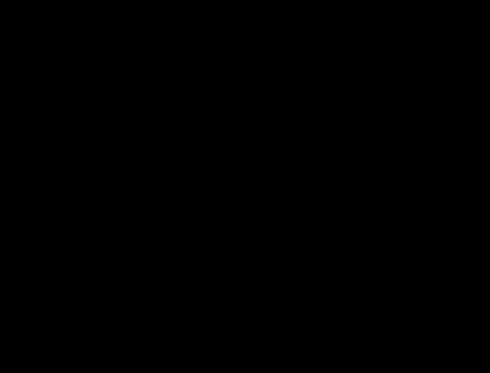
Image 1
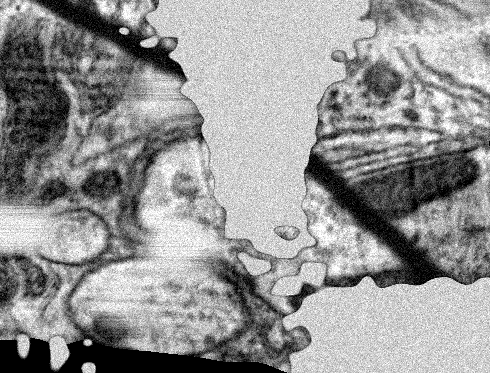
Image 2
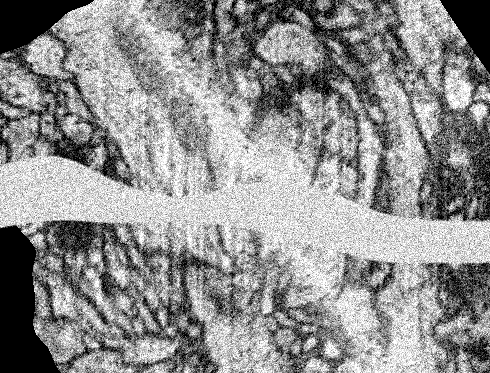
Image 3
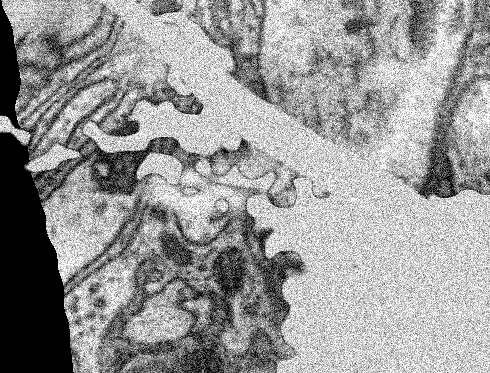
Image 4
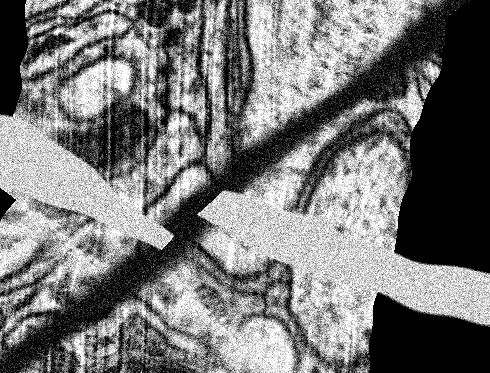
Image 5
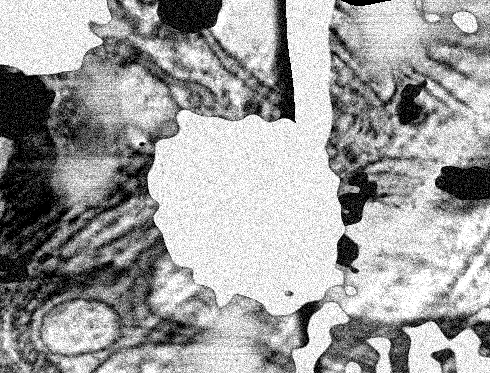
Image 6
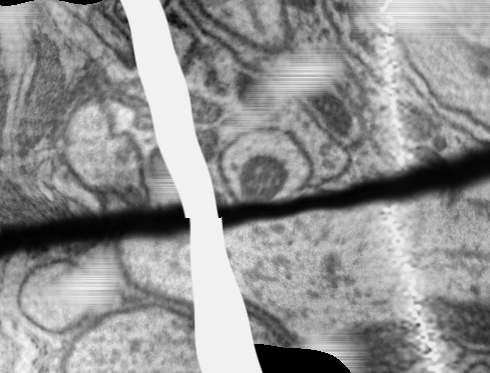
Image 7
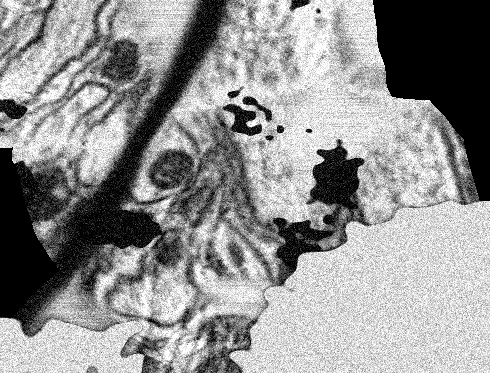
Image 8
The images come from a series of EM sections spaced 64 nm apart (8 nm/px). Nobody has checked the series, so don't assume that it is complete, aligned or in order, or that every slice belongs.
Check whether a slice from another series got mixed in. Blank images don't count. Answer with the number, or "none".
3

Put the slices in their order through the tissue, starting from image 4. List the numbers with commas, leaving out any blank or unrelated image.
4, 6, 2, 7, 5, 8

